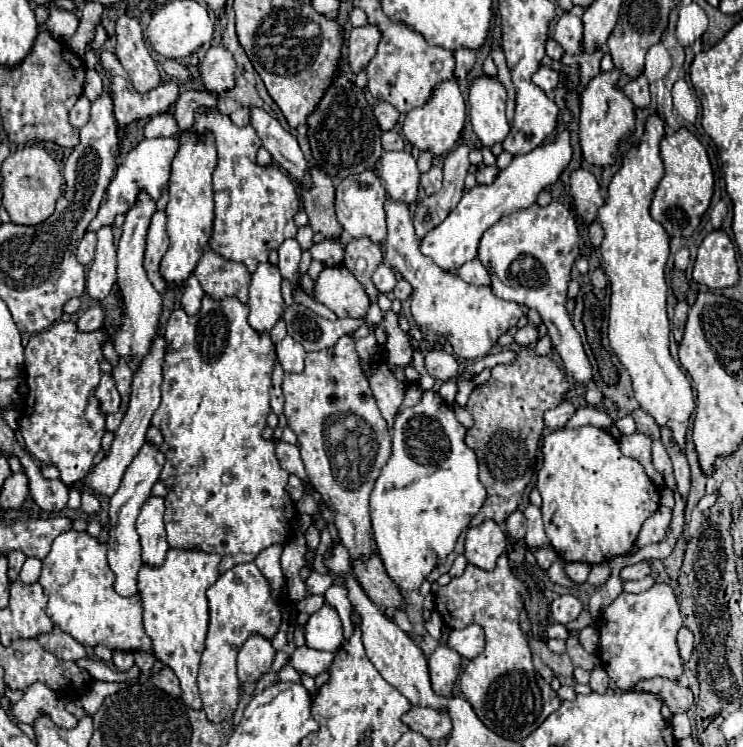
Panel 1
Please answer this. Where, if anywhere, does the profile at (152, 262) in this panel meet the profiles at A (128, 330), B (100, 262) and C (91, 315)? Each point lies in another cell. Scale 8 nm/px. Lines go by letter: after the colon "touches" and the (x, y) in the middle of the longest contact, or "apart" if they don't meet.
A: touches (144, 256)
B: apart
C: apart

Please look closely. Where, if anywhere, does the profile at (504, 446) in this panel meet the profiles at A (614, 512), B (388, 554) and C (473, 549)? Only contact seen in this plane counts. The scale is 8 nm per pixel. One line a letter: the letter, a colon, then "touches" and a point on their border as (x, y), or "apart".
A: touches (539, 446)
B: touches (478, 475)
C: touches (485, 520)

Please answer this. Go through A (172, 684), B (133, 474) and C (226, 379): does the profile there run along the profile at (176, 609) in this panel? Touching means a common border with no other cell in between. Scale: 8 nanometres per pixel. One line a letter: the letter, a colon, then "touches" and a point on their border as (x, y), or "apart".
A: touches (177, 678)
B: touches (137, 578)
C: touches (196, 548)

